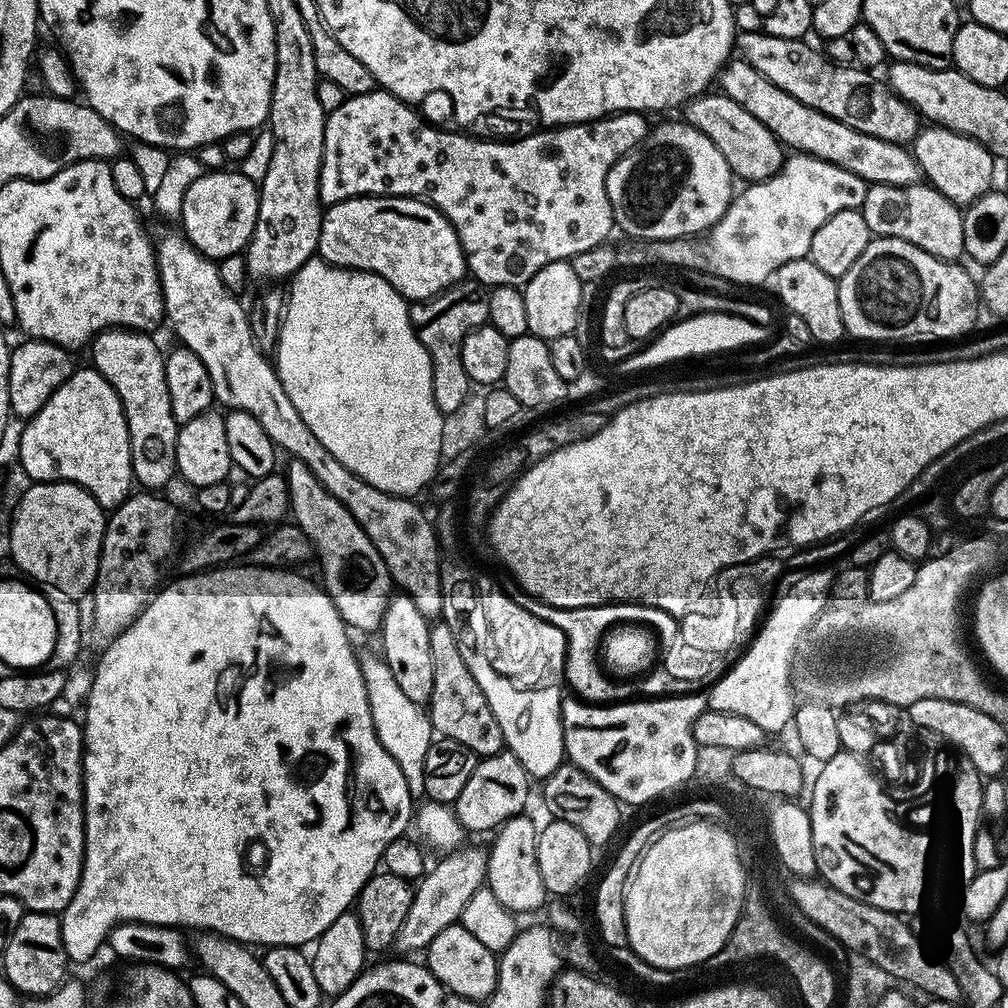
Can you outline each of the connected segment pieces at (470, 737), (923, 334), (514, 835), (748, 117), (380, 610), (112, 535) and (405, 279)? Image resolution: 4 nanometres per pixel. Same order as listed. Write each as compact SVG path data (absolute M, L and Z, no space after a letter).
M436 623L430 627L430 662L434 662L434 688L426 705L433 733L446 740L462 742L462 746L480 758L505 751L502 726L498 726L498 718L494 718L494 710L490 710L490 702L486 702L482 686L474 682L470 666L466 666L466 661L462 659L454 630L450 630L446 623Z
M873 238L836 285L845 333L860 342L967 337L976 324L976 311L981 311L982 301L977 281L972 281L962 265L934 258L934 254L898 238Z
M528 814L512 816L500 825L495 833L496 841L488 853L488 879L486 887L506 906L513 914L520 912L532 912L535 908L543 909L546 904L546 893L542 874L538 870L538 858L536 857L536 837L538 824L528 817Z
M709 90L702 96L695 96L683 105L683 119L690 126L694 126L726 158L726 166L730 166L733 177L744 179L744 182L755 182L757 180L768 180L779 172L786 159L786 149L783 144L777 140L750 110L742 110L738 102L734 102L730 97L721 94L716 90Z
M289 459L287 463L290 516L304 531L306 538L312 540L315 559L320 559L320 572L324 575L324 591L349 629L375 633L394 592L392 575L386 570L386 562L382 562L382 554L378 554L374 542L370 542L362 526L358 526L354 514L350 514L350 510L346 510L334 494L325 490L314 474L310 474L310 466L306 466L306 462Z
M148 490L137 491L107 517L96 583L90 592L94 602L91 635L99 646L109 644L136 621L136 615L148 603L157 585L165 579L164 567L171 562L172 555L174 560L181 547L180 512L160 496L163 495Z
M355 196L327 205L323 213L318 256L326 264L378 274L378 278L386 278L386 282L409 302L427 302L465 279L468 263L458 234L452 223L426 200L418 200L415 196Z

